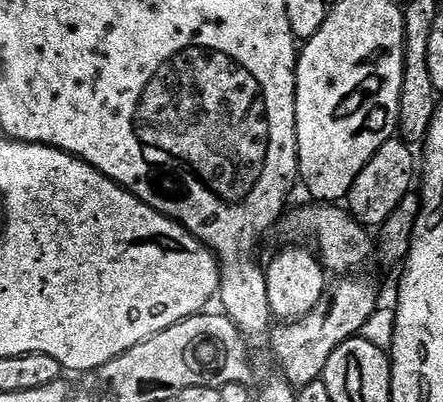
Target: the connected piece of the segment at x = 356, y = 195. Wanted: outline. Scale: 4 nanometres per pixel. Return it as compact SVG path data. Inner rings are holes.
M392 137L373 153L369 165L357 173L357 181L349 189L345 200L346 210L350 211L351 216L362 223L368 229L378 229L383 226L383 222L401 205L401 201L407 195L412 194L413 187L411 182L417 179L417 155L410 146L404 143L402 138Z

